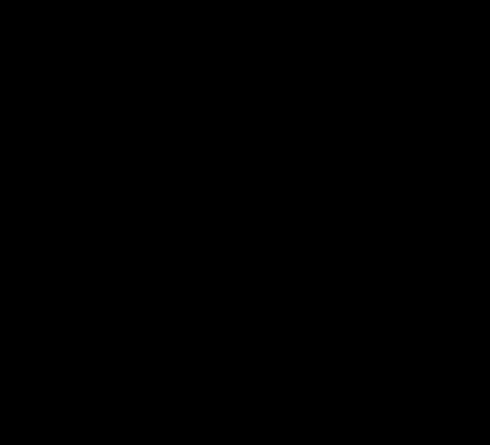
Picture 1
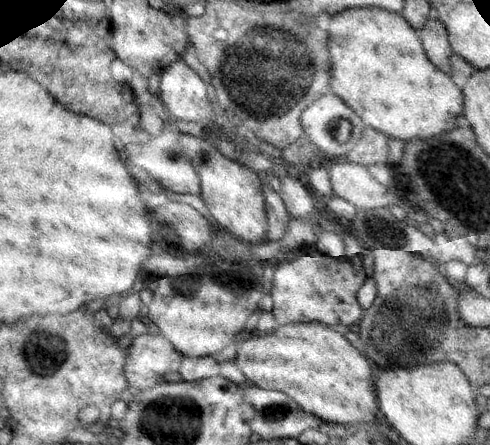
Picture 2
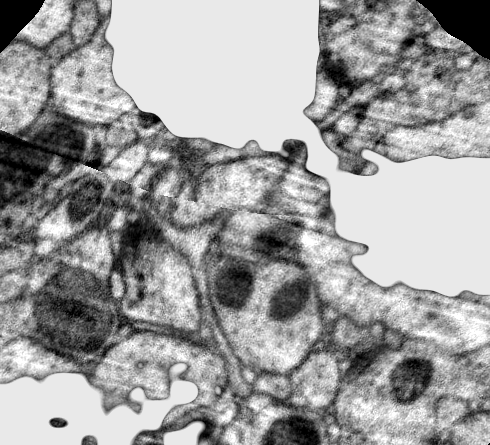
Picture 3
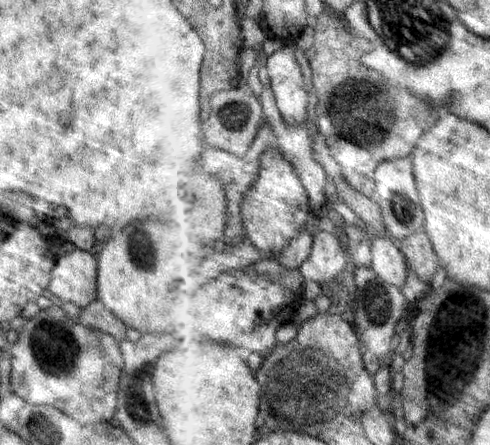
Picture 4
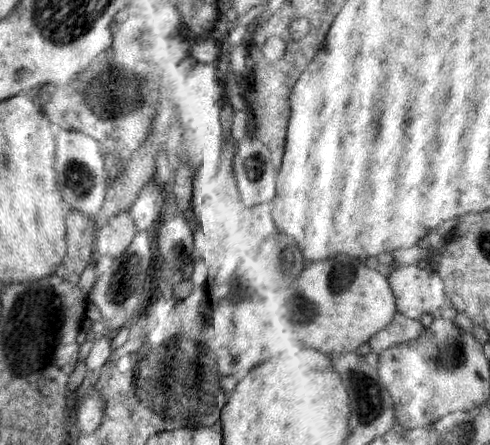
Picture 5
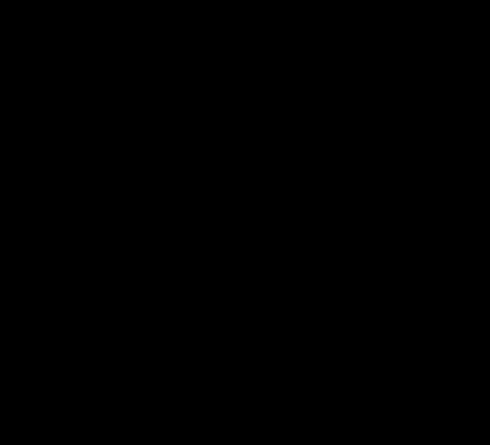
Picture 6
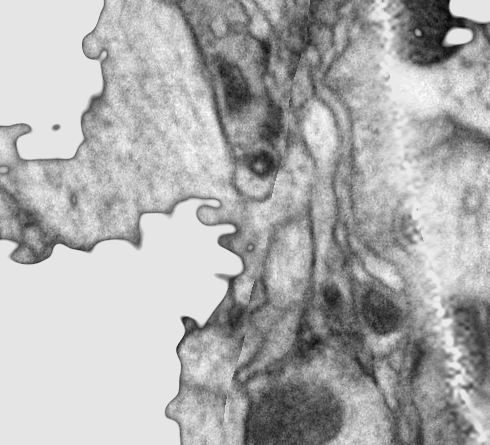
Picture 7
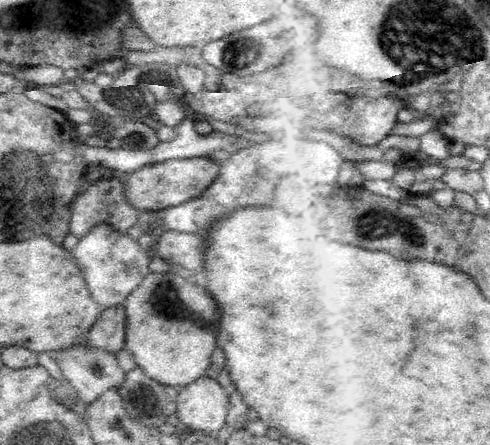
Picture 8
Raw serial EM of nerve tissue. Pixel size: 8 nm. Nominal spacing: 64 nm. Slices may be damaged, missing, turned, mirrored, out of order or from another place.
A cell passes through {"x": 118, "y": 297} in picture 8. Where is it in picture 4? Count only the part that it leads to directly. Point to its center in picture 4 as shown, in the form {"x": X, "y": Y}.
{"x": 242, "y": 309}

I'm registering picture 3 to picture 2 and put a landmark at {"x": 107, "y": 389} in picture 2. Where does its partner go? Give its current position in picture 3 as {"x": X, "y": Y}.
{"x": 348, "y": 412}

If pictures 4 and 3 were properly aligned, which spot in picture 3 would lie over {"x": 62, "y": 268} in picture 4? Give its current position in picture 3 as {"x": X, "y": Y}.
{"x": 333, "y": 382}

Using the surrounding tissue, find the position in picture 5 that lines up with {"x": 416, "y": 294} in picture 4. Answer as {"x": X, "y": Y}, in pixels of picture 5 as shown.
{"x": 88, "y": 277}

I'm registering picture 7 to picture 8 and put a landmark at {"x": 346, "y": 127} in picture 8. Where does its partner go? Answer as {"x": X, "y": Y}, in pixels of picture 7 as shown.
{"x": 348, "y": 94}

